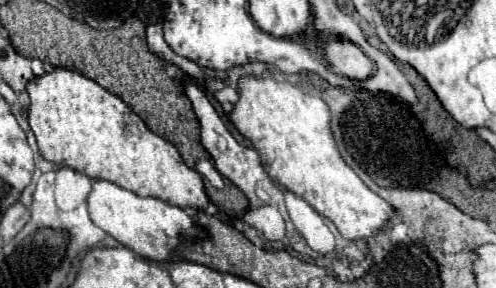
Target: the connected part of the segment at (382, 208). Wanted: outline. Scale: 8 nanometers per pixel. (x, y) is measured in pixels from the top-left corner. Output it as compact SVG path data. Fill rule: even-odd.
M249 74L239 78L237 92L239 100L229 118L251 140L275 182L299 194L321 216L329 218L343 238L367 238L381 230L391 216L391 208L339 156L329 128L329 108L321 98L303 92L287 80L263 80Z

